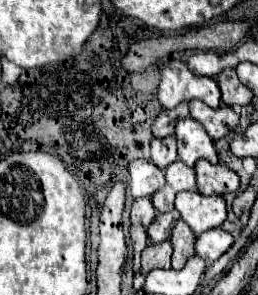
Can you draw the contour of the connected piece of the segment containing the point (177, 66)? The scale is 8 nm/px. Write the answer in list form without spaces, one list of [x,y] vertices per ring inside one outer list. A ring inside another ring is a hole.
[[[173,60],[163,68],[157,96],[165,110],[171,110],[181,102],[191,102],[195,98],[203,100],[211,108],[221,106],[221,90],[217,86],[217,80],[193,74],[181,60]]]

